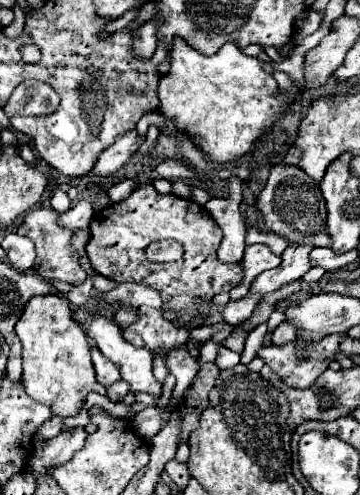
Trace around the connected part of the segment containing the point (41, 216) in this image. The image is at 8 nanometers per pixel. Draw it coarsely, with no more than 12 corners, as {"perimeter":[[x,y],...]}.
{"perimeter":[[28,211],[18,233],[36,245],[42,279],[86,281],[60,213]]}

